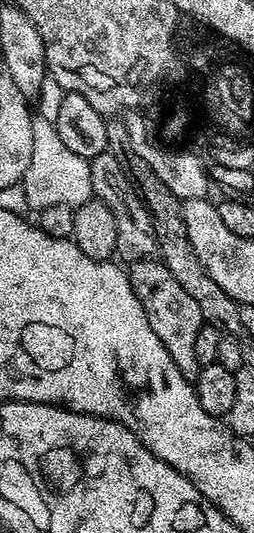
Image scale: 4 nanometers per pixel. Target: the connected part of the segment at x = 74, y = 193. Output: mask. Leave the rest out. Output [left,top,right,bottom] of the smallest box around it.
[22,120,93,211]

